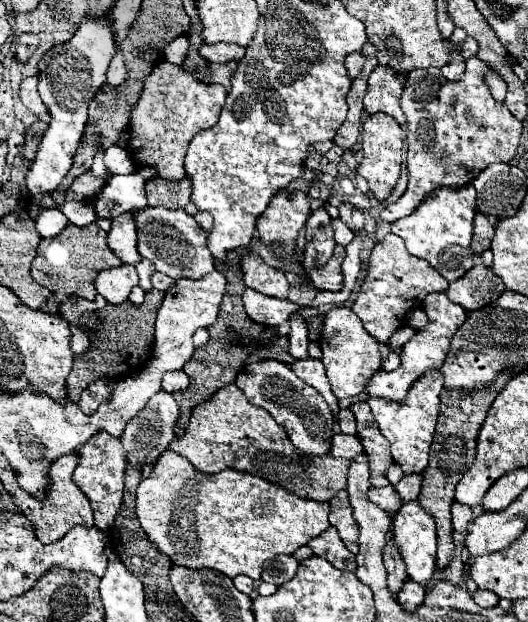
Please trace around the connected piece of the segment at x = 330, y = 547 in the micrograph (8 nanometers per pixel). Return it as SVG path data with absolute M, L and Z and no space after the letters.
M331 526L327 532L323 532L319 538L313 538L309 542L309 548L313 550L315 556L325 558L327 562L331 562L335 568L339 570L347 570L347 572L355 572L355 554L351 554L341 538L337 536L337 530Z

